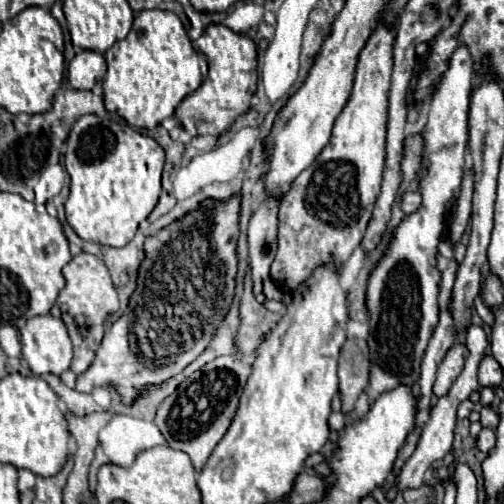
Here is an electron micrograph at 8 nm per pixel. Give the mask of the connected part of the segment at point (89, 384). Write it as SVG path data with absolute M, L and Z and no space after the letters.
M121 316L107 330L107 334L95 354L95 360L91 362L87 372L77 376L77 382L75 382L77 392L91 392L95 386L113 384L117 388L117 392L121 394L123 402L131 404L131 400L135 400L147 384L159 384L159 382L165 382L167 378L175 376L175 360L171 360L171 364L167 364L167 368L147 368L147 364L149 364L147 356L143 356L143 360L139 360L139 356L135 356L135 352L131 352L131 332L127 332L127 318L129 316Z

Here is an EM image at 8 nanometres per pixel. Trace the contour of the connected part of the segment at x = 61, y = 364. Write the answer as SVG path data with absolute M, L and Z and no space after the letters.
M51 314L29 318L21 330L21 344L23 358L37 376L45 372L59 376L71 366L73 348L61 318L53 318Z

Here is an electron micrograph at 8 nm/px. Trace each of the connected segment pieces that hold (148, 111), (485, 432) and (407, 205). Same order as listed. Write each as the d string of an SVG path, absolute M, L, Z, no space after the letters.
M167 10L137 12L131 32L105 52L105 60L109 66L103 79L105 108L125 118L133 128L151 130L159 126L203 80L191 38L177 14Z
M483 428L481 434L477 436L477 448L481 452L489 452L495 446L495 432L491 428Z
M407 192L407 194L403 196L403 210L405 210L407 214L415 212L419 206L421 206L421 194L419 194L419 192Z

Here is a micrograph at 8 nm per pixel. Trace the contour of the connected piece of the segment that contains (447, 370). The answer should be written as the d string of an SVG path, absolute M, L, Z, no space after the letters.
M455 344L447 356L443 358L443 362L437 366L437 378L435 378L435 384L433 384L433 394L439 398L439 396L445 396L455 378L461 374L463 370L463 364L465 364L465 358L467 358L467 346L465 344Z

